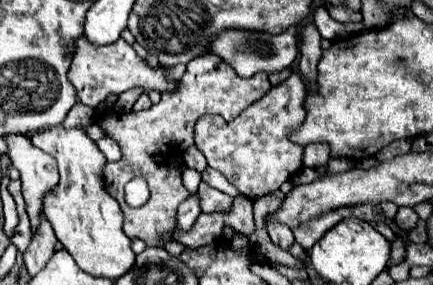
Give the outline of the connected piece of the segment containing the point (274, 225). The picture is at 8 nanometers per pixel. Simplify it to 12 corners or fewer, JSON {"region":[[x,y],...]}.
{"region":[[268,221],[268,233],[276,245],[288,249],[294,241],[292,229]]}

